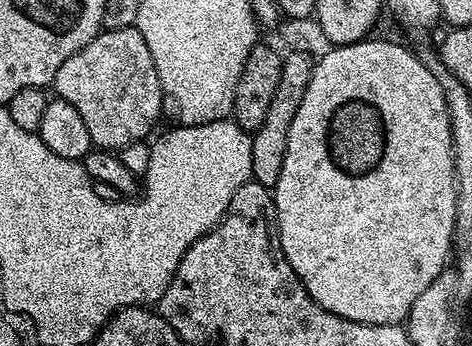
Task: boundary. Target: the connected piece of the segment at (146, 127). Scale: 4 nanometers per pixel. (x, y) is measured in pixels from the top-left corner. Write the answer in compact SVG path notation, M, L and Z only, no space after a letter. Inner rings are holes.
M136 27L98 33L87 47L75 51L59 67L51 89L83 115L83 123L87 123L87 132L98 149L120 151L133 141L148 138L153 124L163 117L159 75L151 51L147 51L147 43Z

